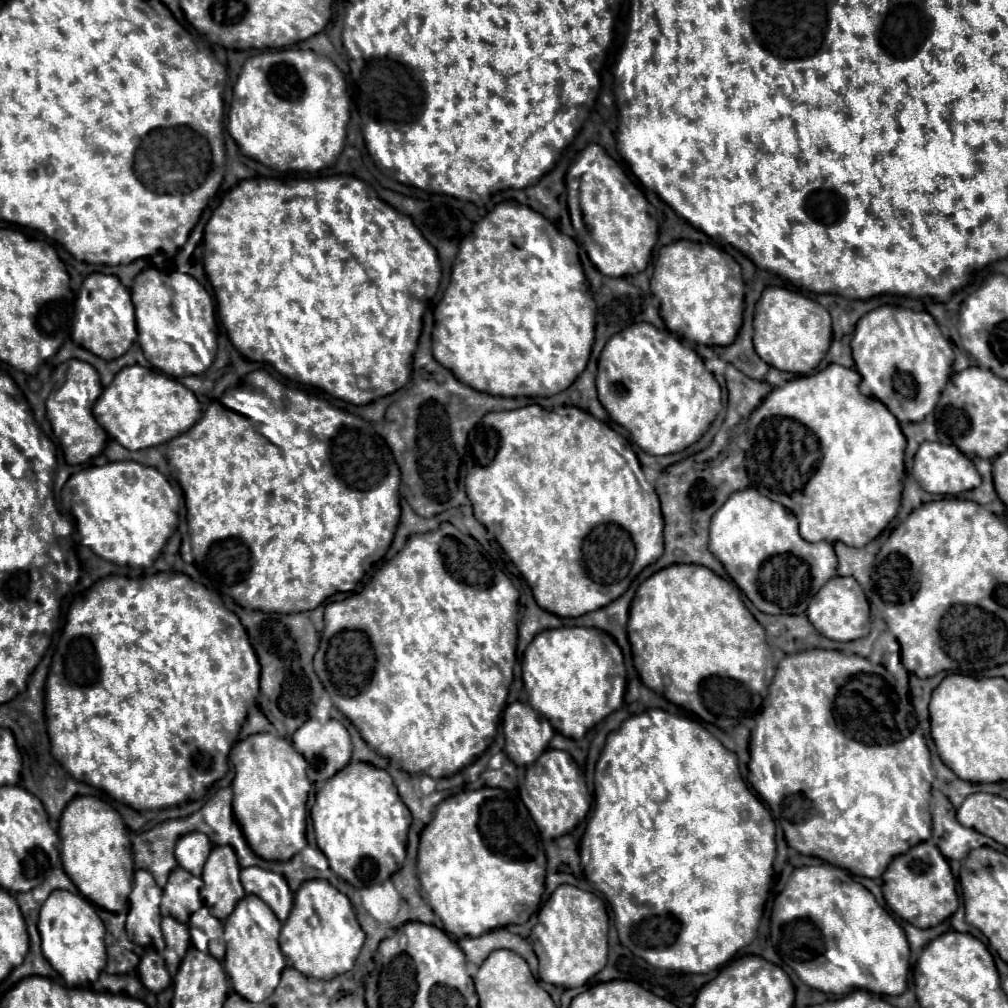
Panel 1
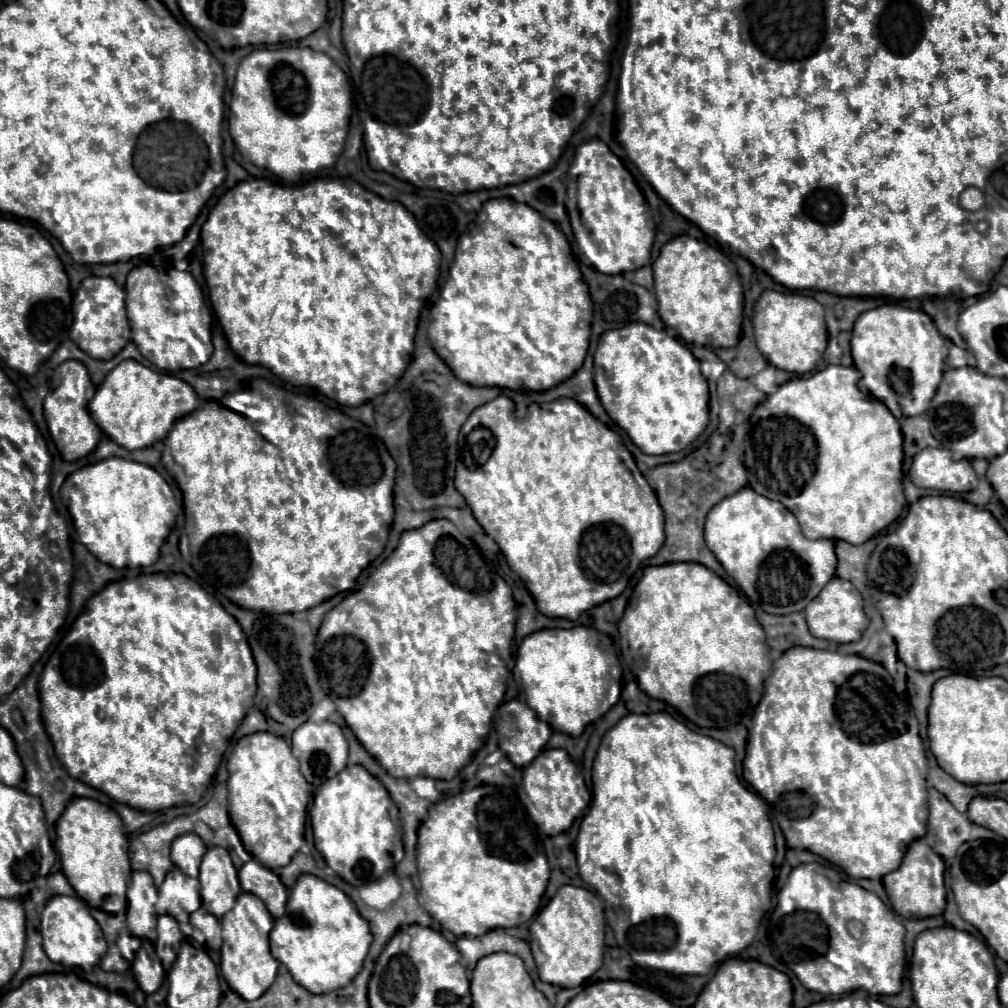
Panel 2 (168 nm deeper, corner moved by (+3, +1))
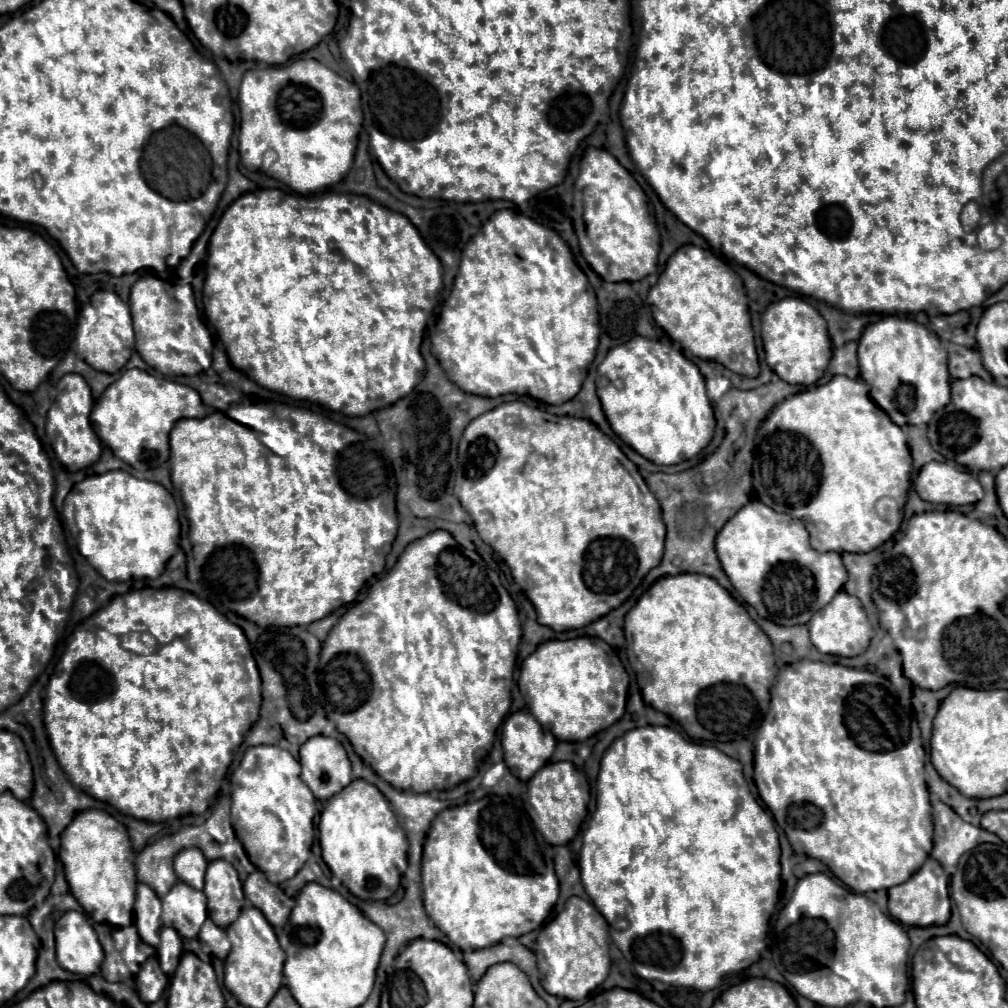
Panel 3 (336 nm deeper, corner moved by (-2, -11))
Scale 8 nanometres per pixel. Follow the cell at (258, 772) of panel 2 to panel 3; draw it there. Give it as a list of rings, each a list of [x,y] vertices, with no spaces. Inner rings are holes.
[[[278,746],[248,748],[230,778],[230,821],[248,858],[272,884],[290,880],[308,860],[314,842],[316,798],[300,780],[300,764]]]

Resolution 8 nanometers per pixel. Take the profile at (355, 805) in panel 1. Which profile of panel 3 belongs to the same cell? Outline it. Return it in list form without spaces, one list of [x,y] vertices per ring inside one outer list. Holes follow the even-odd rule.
[[[352,780],[348,788],[332,796],[320,814],[318,832],[324,862],[354,896],[362,900],[386,900],[396,892],[400,876],[408,866],[408,840],[388,800],[374,784]]]

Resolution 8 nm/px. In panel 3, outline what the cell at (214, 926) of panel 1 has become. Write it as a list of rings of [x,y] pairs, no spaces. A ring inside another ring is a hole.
[[[206,920],[200,928],[200,934],[198,934],[198,940],[202,945],[202,950],[220,960],[224,960],[230,952],[230,940],[226,936],[226,929],[216,926],[212,920]]]

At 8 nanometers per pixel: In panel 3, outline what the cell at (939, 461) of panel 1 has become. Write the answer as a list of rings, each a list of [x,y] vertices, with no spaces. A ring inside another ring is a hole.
[[[928,462],[922,466],[914,490],[926,502],[950,506],[974,504],[984,496],[980,482],[970,472],[958,470],[946,462]]]

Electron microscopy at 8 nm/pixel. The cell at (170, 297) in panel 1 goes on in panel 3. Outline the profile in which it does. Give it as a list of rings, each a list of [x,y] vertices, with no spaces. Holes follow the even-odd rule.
[[[144,276],[132,286],[128,302],[136,332],[136,352],[150,368],[164,376],[198,376],[212,364],[210,330],[200,318],[190,285]]]

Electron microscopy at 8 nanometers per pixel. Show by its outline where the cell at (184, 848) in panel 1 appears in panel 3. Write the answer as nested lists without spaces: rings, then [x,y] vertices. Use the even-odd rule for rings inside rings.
[[[188,848],[176,854],[174,858],[174,870],[176,876],[190,884],[196,890],[204,888],[204,874],[208,868],[208,860],[204,858],[204,854],[198,848]]]

